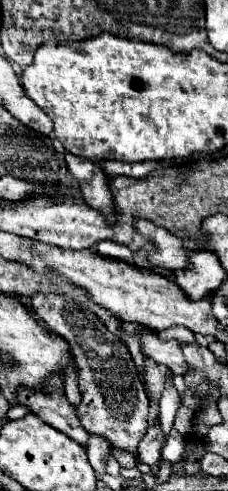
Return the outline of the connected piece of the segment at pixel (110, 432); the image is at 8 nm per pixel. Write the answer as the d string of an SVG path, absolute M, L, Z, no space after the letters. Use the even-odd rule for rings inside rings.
M34 294L30 296L30 306L36 318L46 322L46 326L70 346L70 354L78 366L82 402L76 406L76 416L82 426L90 434L98 434L110 444L134 454L148 428L148 398L126 344L114 336L90 308L82 308L70 296Z

